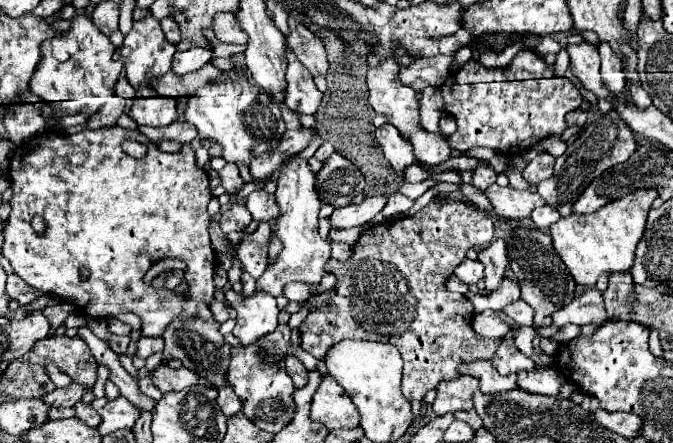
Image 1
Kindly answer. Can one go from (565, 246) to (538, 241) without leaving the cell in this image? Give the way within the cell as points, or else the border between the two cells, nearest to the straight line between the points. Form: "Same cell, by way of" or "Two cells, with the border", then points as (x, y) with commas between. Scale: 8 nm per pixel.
Two cells, with the border (548, 230), (556, 252), (568, 267), (577, 285)

